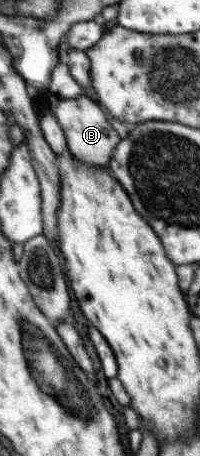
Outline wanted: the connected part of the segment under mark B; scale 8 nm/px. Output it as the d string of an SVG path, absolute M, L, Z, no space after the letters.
M84 95L78 98L57 100L54 102L53 112L64 131L67 150L72 158L85 165L92 165L93 168L105 168L109 165L121 139L116 130L112 128L112 124L108 122L102 108L98 106L98 102Z

